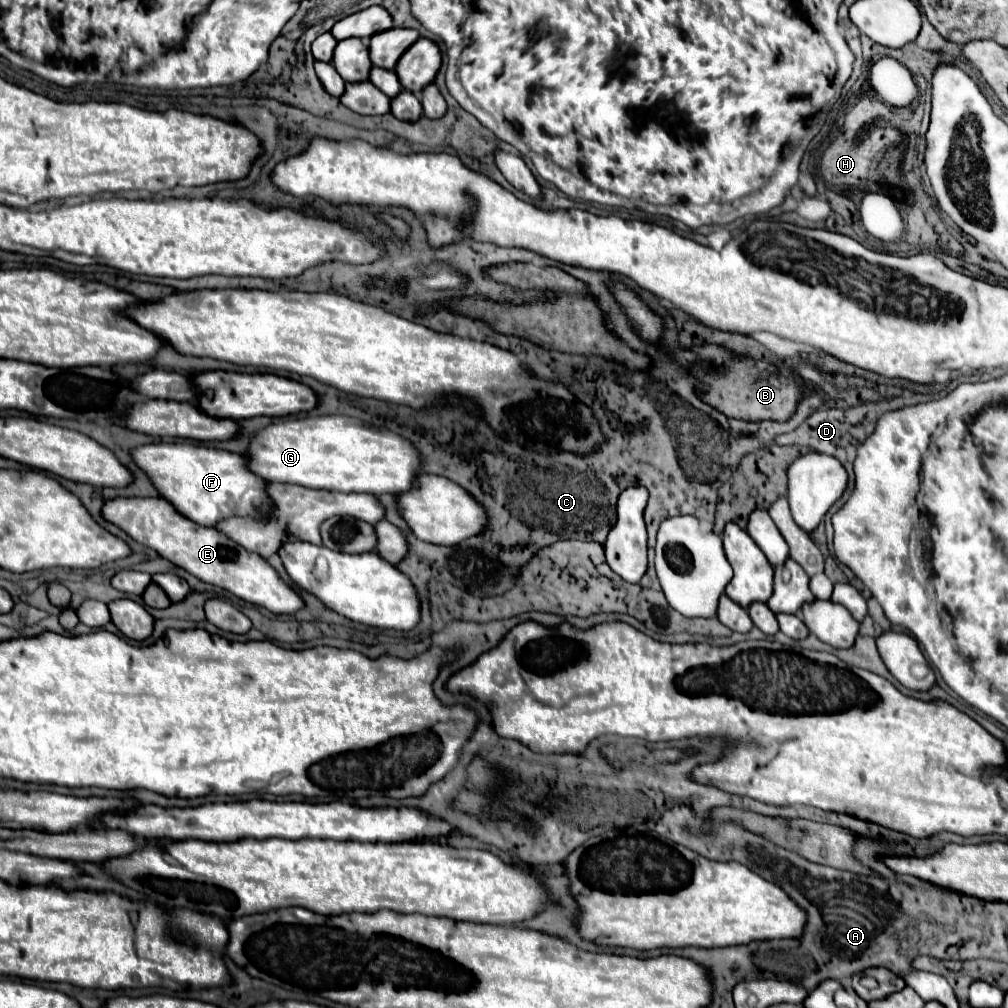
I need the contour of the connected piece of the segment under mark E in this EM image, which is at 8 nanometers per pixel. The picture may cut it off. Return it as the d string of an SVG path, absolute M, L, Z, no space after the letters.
M161 497L109 499L103 505L103 517L119 525L135 541L155 549L159 555L163 555L177 567L183 567L197 579L223 587L253 605L261 605L273 613L295 613L305 605L301 595L277 575L277 571L265 561L265 557L245 549L243 545L235 543L231 537L223 535L213 527L201 527L193 523L191 519L181 515L167 499Z

